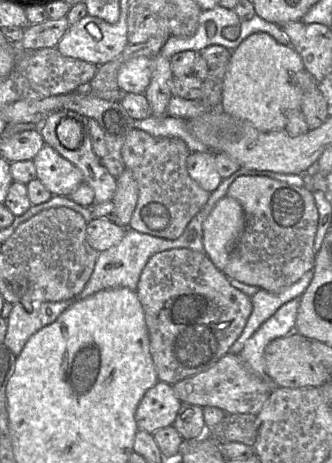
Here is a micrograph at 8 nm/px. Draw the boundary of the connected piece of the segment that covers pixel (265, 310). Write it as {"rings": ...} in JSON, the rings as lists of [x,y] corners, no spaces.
{"rings":[[[313,270],[306,272],[298,281],[282,290],[272,293],[261,289],[251,296],[252,312],[239,338],[230,347],[229,352],[240,354],[247,340],[267,321],[283,304],[301,297],[313,278]]]}

